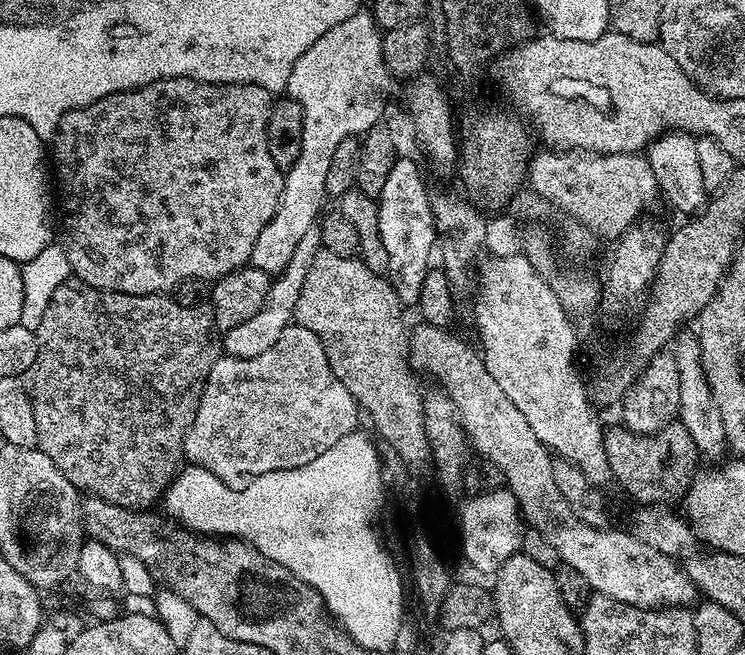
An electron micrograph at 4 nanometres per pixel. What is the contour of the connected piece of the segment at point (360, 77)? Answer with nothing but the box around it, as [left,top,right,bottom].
[251,10,390,274]

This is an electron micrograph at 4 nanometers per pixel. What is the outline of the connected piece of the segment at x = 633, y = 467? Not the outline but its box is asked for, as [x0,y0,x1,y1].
[604,422,698,506]

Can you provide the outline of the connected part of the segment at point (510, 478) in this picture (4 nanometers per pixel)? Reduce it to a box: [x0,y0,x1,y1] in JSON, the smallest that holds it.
[411,322,698,610]

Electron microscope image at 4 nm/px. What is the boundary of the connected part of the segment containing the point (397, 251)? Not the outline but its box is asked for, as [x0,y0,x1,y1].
[378,158,438,305]

